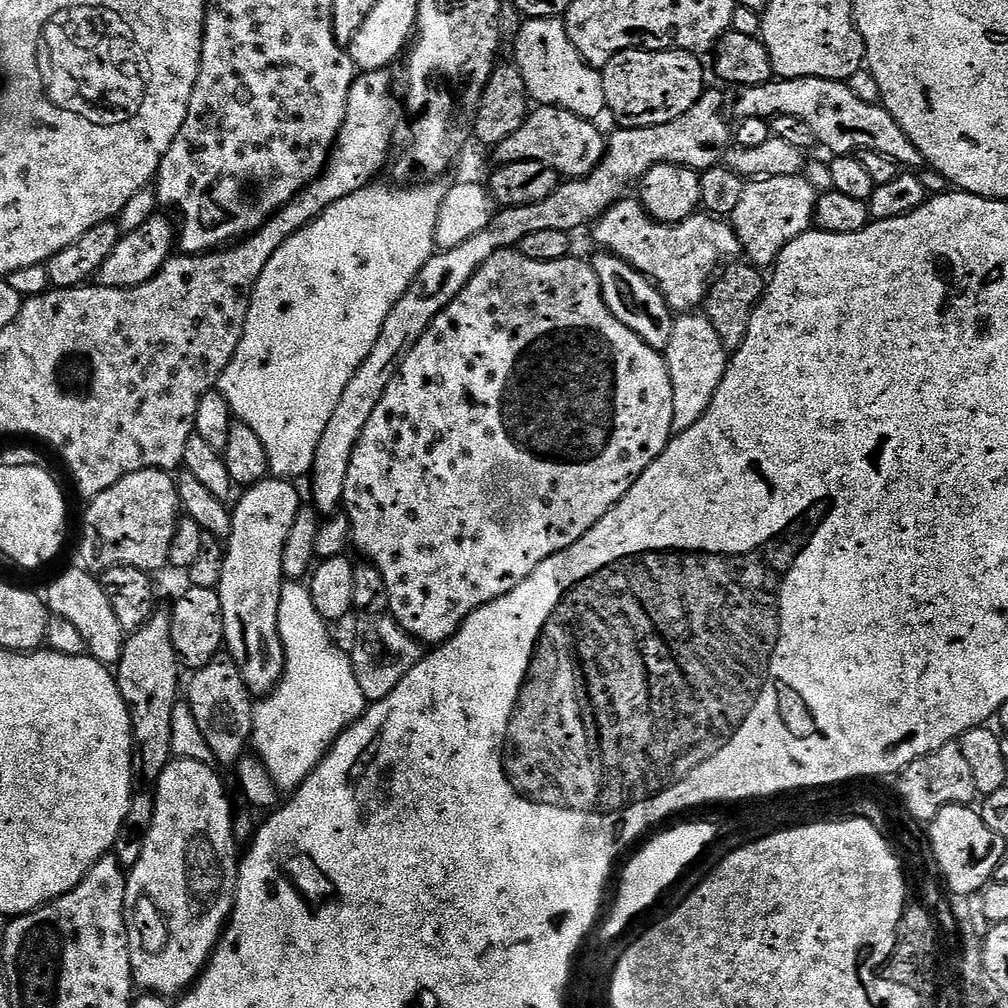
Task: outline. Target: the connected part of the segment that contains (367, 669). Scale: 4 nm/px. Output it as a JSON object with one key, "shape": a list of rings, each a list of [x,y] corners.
{"shape":[[[391,615],[373,616],[364,618],[360,624],[360,629],[356,632],[356,641],[350,647],[354,674],[358,678],[358,686],[362,686],[362,694],[365,701],[375,702],[386,698],[414,666],[426,654],[419,640],[415,640],[409,632],[402,630],[402,626]]]}

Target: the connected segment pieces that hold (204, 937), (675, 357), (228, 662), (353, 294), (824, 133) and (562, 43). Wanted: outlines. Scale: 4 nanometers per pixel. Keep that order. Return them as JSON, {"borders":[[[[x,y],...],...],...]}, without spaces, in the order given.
{"borders":[[[[173,758],[162,770],[154,785],[154,822],[150,826],[148,836],[142,846],[142,858],[127,873],[128,885],[126,886],[125,905],[128,909],[126,919],[128,922],[128,945],[130,946],[130,962],[134,973],[134,980],[137,985],[144,987],[143,991],[148,994],[155,994],[165,998],[176,998],[185,990],[193,987],[199,980],[201,972],[208,967],[208,959],[216,948],[216,943],[224,935],[224,926],[232,915],[232,907],[236,905],[236,873],[238,871],[238,852],[236,847],[238,841],[234,835],[234,811],[232,804],[228,801],[228,792],[220,781],[220,776],[215,772],[217,769],[211,763]]],[[[680,314],[675,317],[674,334],[670,334],[670,346],[663,349],[664,361],[670,370],[670,382],[674,386],[673,433],[685,432],[706,414],[724,372],[728,369],[730,353],[722,346],[718,330],[704,314]]],[[[213,658],[209,664],[191,673],[192,681],[186,684],[186,703],[210,746],[215,763],[236,766],[250,748],[254,697],[236,663],[231,658],[220,659]]],[[[420,182],[415,186],[391,186],[392,188],[376,188],[369,186],[334,202],[321,214],[317,220],[310,222],[298,234],[294,234],[266,262],[266,270],[258,278],[252,291],[252,304],[246,314],[246,326],[242,334],[242,342],[238,342],[238,350],[220,375],[218,390],[226,398],[233,417],[239,423],[250,426],[254,434],[258,434],[262,446],[266,446],[268,455],[268,470],[273,477],[281,480],[296,482],[299,476],[307,477],[312,471],[314,450],[318,450],[318,438],[322,438],[322,430],[326,430],[326,422],[330,422],[330,414],[334,414],[334,406],[338,406],[338,398],[342,398],[342,390],[346,390],[346,382],[354,378],[358,366],[366,362],[370,350],[374,350],[374,342],[378,342],[378,334],[382,334],[382,322],[386,322],[386,314],[394,310],[398,298],[406,294],[410,282],[426,266],[426,262],[437,251],[436,227],[438,226],[438,210],[442,210],[445,185],[440,182]]],[[[776,78],[770,84],[740,88],[737,93],[736,112],[741,121],[746,119],[762,119],[768,122],[774,116],[802,118],[802,122],[807,122],[813,128],[817,145],[823,146],[825,144],[832,151],[831,155],[833,157],[851,156],[866,150],[874,150],[874,154],[884,154],[886,158],[895,160],[901,166],[909,164],[912,167],[909,169],[920,170],[916,168],[923,169],[925,167],[925,162],[918,150],[918,146],[914,146],[914,142],[910,142],[910,138],[906,138],[902,126],[898,126],[898,122],[894,122],[894,118],[890,113],[880,104],[862,102],[862,98],[858,98],[858,94],[854,94],[851,86],[843,80],[827,80],[826,78],[781,80]]],[[[528,18],[516,32],[516,60],[514,66],[524,79],[524,89],[537,105],[570,110],[578,118],[599,121],[608,103],[603,75],[591,68],[578,54],[566,26],[560,18]]]]}

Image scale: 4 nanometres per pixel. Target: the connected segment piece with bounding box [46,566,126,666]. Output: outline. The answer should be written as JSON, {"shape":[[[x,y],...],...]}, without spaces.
{"shape":[[[72,566],[69,572],[64,572],[48,588],[46,603],[51,615],[66,618],[82,633],[88,647],[87,655],[93,656],[99,664],[115,666],[122,658],[122,650],[126,634],[122,626],[118,626],[118,617],[110,607],[110,601],[103,592],[99,579],[93,573],[84,571],[79,566]]]}

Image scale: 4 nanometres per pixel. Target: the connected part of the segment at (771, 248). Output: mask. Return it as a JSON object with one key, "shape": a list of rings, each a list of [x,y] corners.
{"shape":[[[804,174],[747,181],[742,199],[730,218],[747,263],[761,270],[771,269],[782,250],[813,227],[817,199],[818,193]]]}

